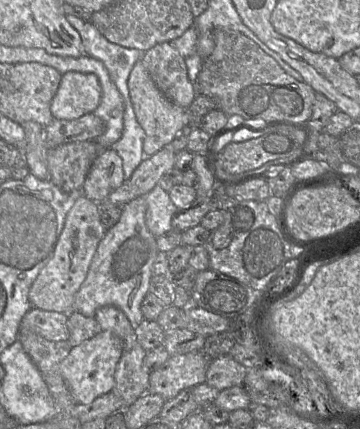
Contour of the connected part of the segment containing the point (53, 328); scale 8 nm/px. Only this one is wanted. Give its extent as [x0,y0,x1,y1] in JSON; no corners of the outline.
[21,307,69,343]

